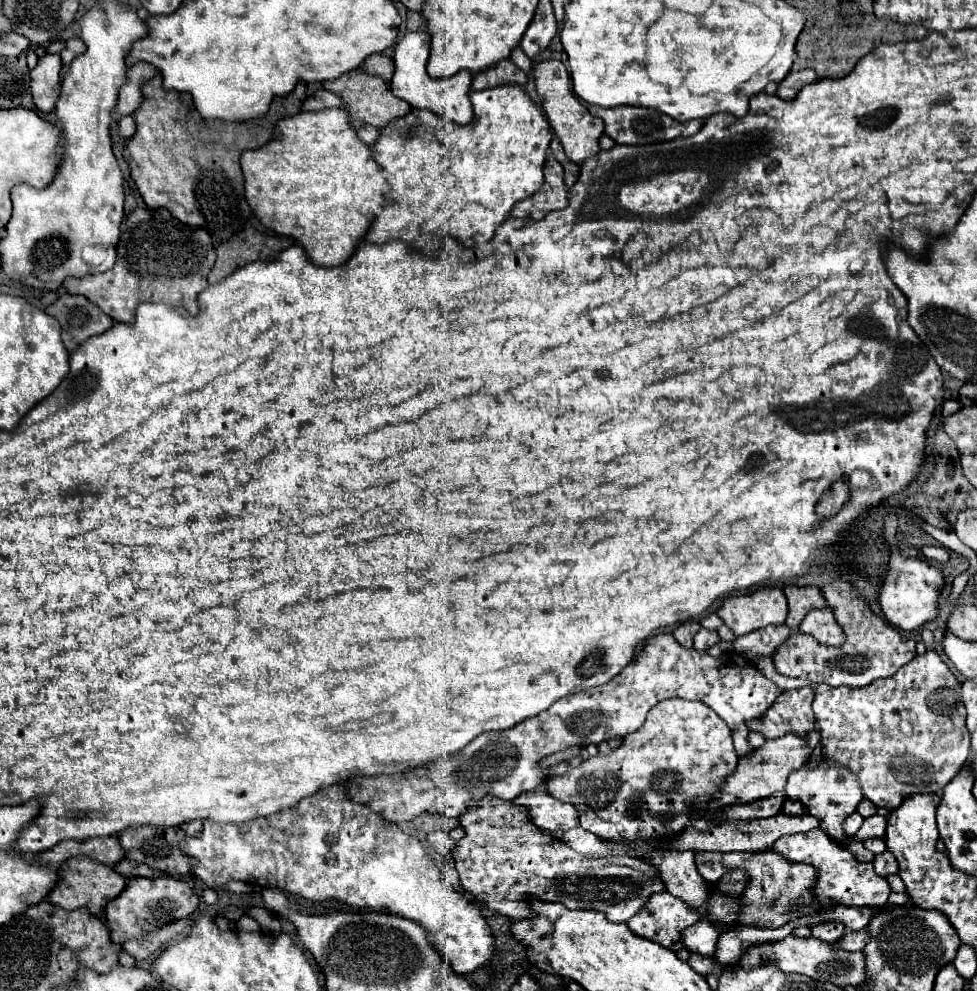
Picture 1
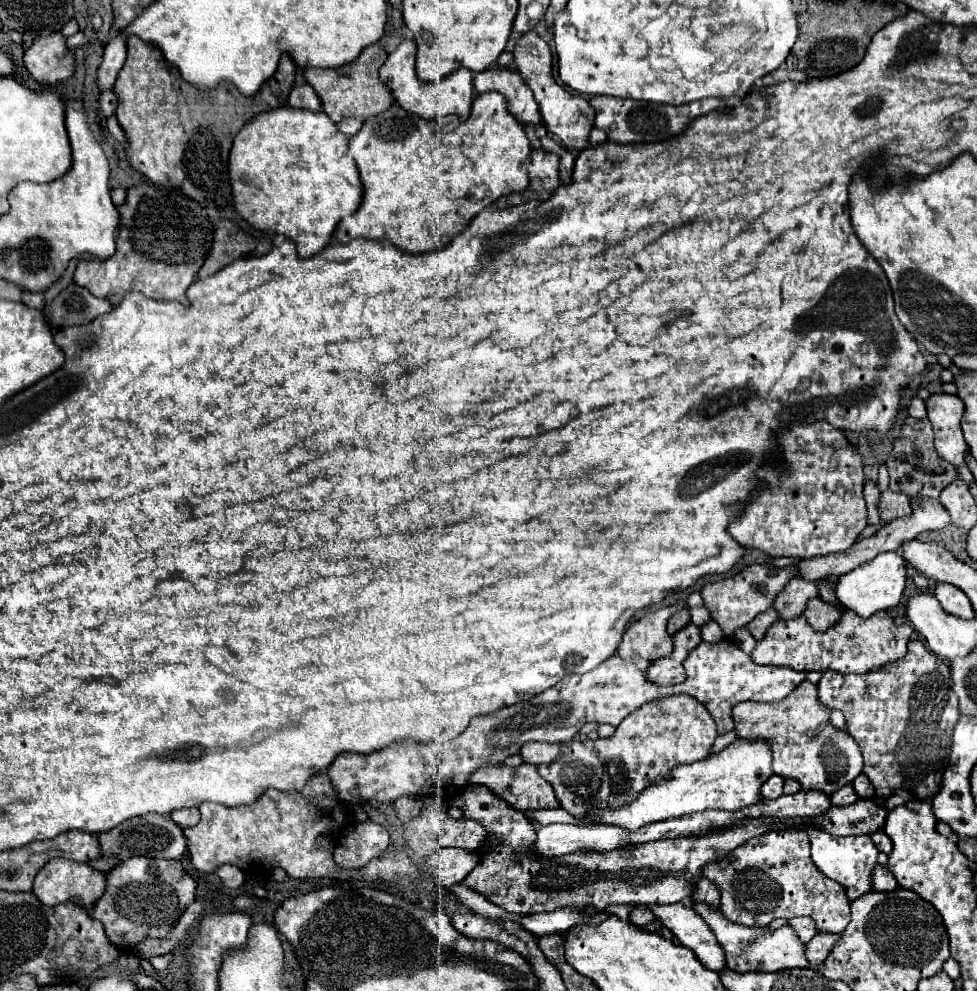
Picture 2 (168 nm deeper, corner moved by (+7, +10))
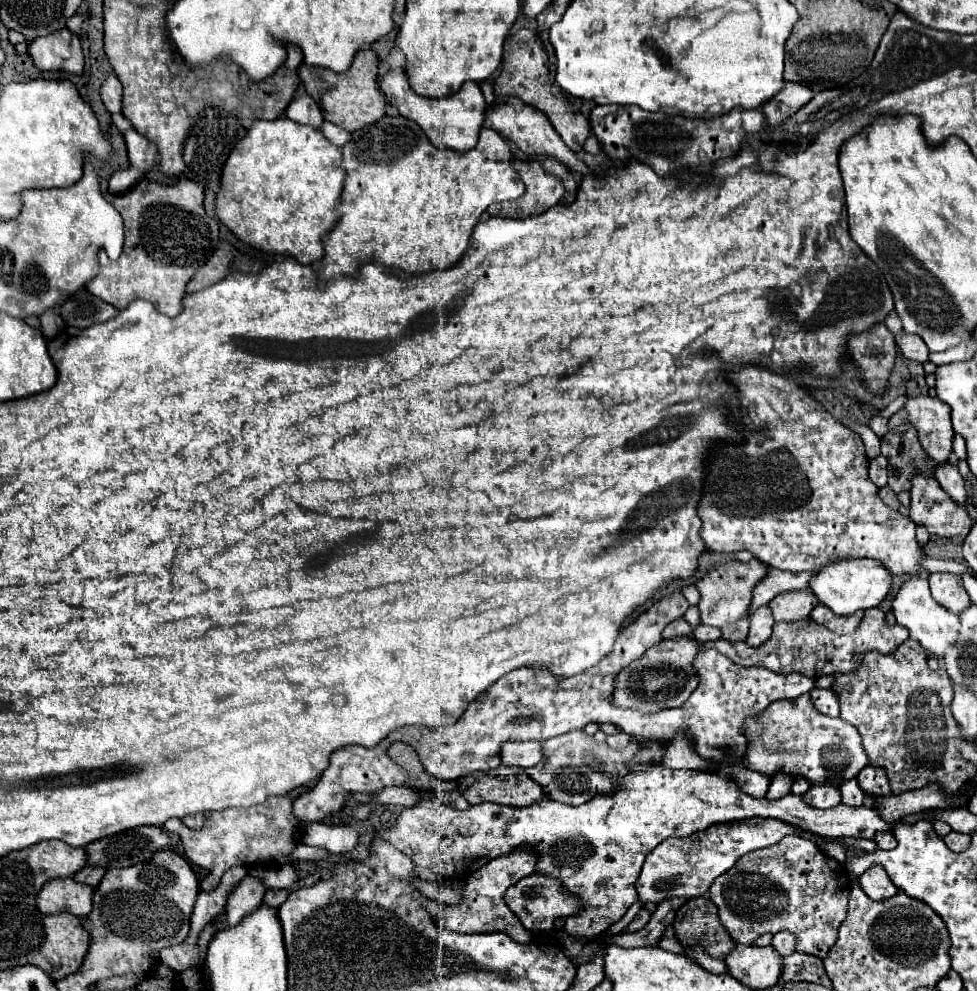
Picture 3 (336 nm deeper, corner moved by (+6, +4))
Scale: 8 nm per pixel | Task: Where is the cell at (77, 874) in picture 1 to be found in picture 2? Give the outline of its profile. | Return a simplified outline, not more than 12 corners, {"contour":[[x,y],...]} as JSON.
{"contour":[[50,860],[36,874],[44,906],[90,910],[106,876],[88,864]]}

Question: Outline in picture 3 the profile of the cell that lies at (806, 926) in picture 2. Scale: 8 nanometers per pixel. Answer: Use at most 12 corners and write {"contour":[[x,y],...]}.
{"contour":[[777,932],[771,940],[781,956],[795,952],[797,938],[789,932]]}

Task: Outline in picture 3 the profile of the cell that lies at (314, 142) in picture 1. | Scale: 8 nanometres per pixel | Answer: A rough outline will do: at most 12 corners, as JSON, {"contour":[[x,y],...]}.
{"contour":[[257,120],[219,220],[253,248],[323,258],[343,192],[319,128]]}

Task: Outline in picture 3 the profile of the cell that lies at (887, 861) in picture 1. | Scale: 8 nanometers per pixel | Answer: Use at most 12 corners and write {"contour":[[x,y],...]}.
{"contour":[[891,832],[875,834],[875,842],[881,850],[893,850],[897,840]]}

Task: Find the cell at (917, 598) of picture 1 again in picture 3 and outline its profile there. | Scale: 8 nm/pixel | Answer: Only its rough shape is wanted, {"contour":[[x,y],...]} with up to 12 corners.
{"contour":[[871,558],[821,568],[809,586],[835,614],[877,608],[893,576]]}

